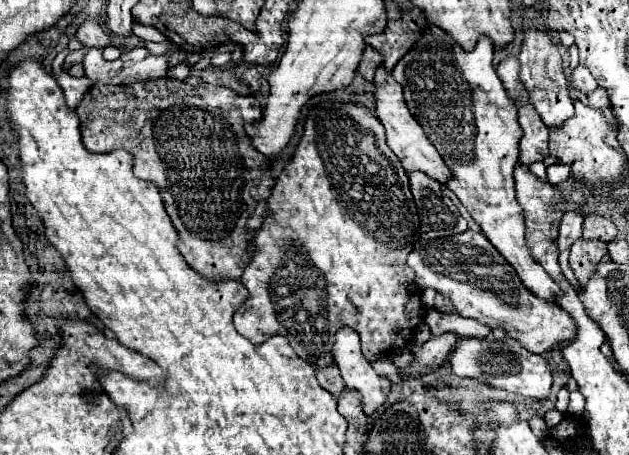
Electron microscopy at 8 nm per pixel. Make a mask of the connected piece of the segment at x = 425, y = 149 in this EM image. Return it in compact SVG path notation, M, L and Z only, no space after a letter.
M379 67L375 73L375 99L377 99L377 117L387 131L387 145L399 157L403 169L405 171L423 171L425 175L431 175L435 181L445 185L453 177L453 173L443 163L439 151L433 147L433 143L427 139L423 127L409 113L405 99L403 99L401 85L383 67Z

